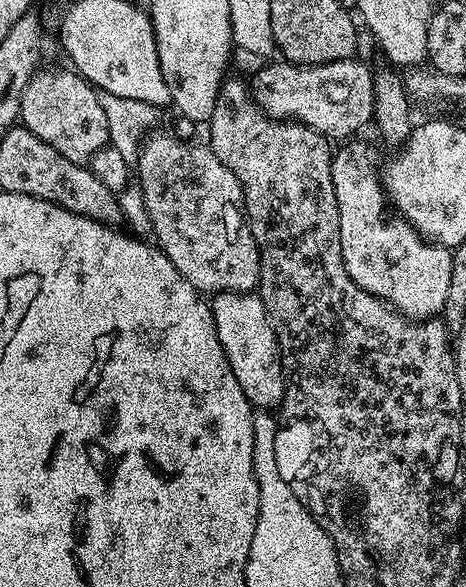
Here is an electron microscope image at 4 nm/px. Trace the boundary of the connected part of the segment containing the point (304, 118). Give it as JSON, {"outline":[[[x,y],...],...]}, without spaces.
{"outline":[[[361,58],[341,59],[340,61],[332,61],[331,63],[313,63],[312,65],[304,65],[303,63],[288,63],[285,61],[277,61],[278,63],[270,63],[267,67],[262,67],[254,75],[254,80],[249,80],[248,86],[253,94],[255,105],[261,109],[266,115],[272,116],[274,119],[293,119],[296,123],[308,125],[312,130],[319,131],[322,135],[333,137],[338,141],[346,141],[357,133],[361,127],[370,127],[374,118],[374,71],[366,63],[361,63]]]}

